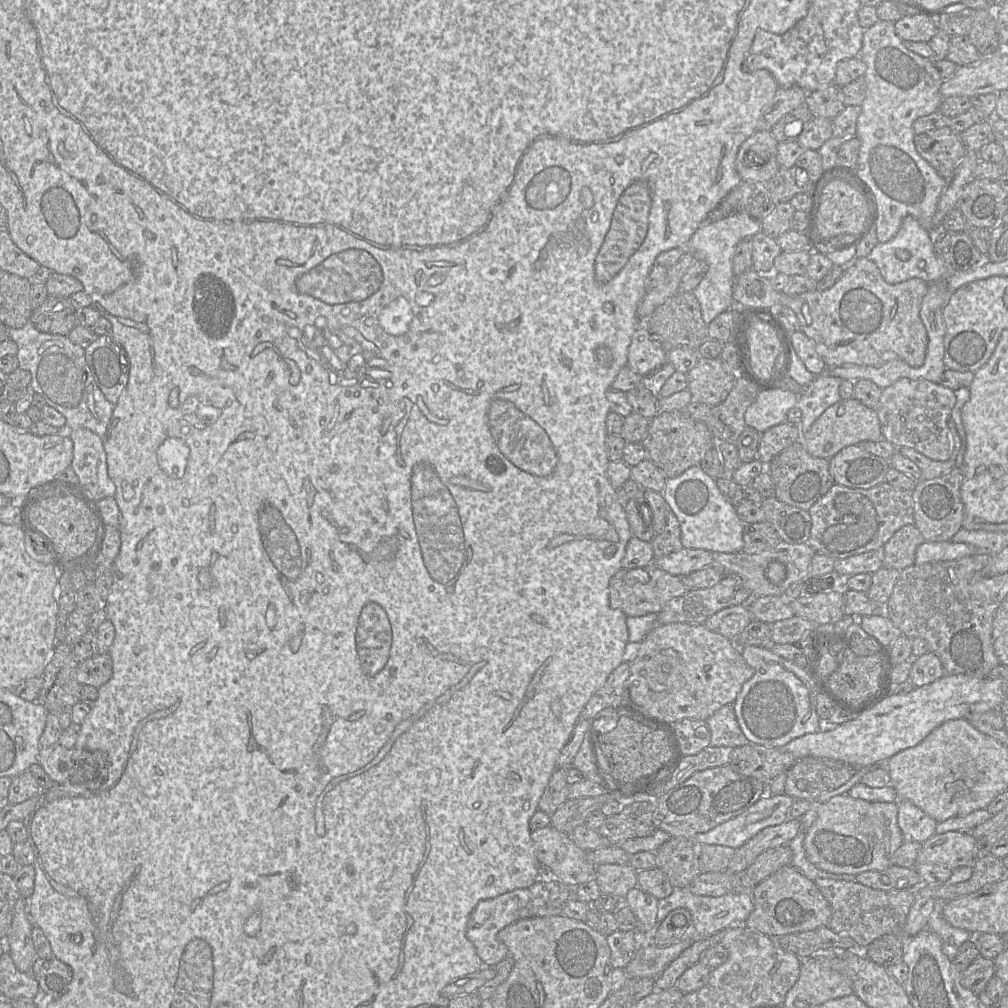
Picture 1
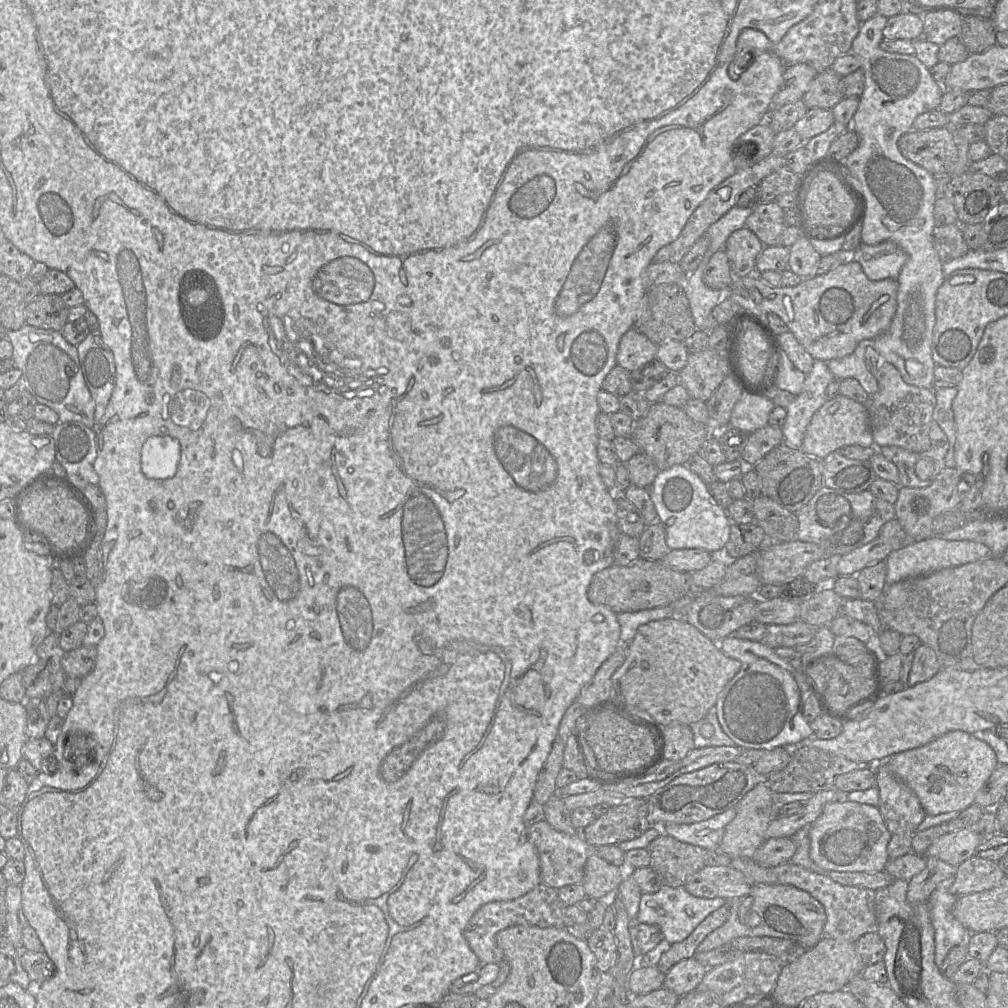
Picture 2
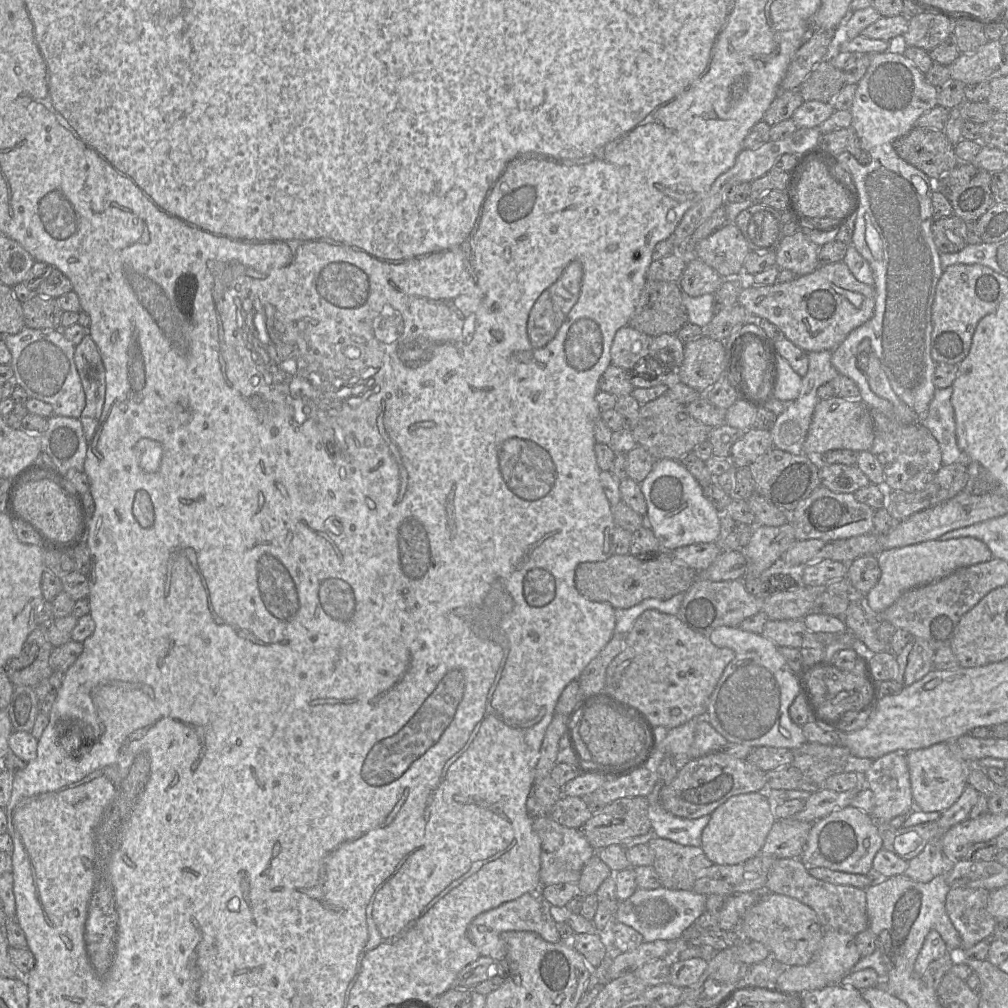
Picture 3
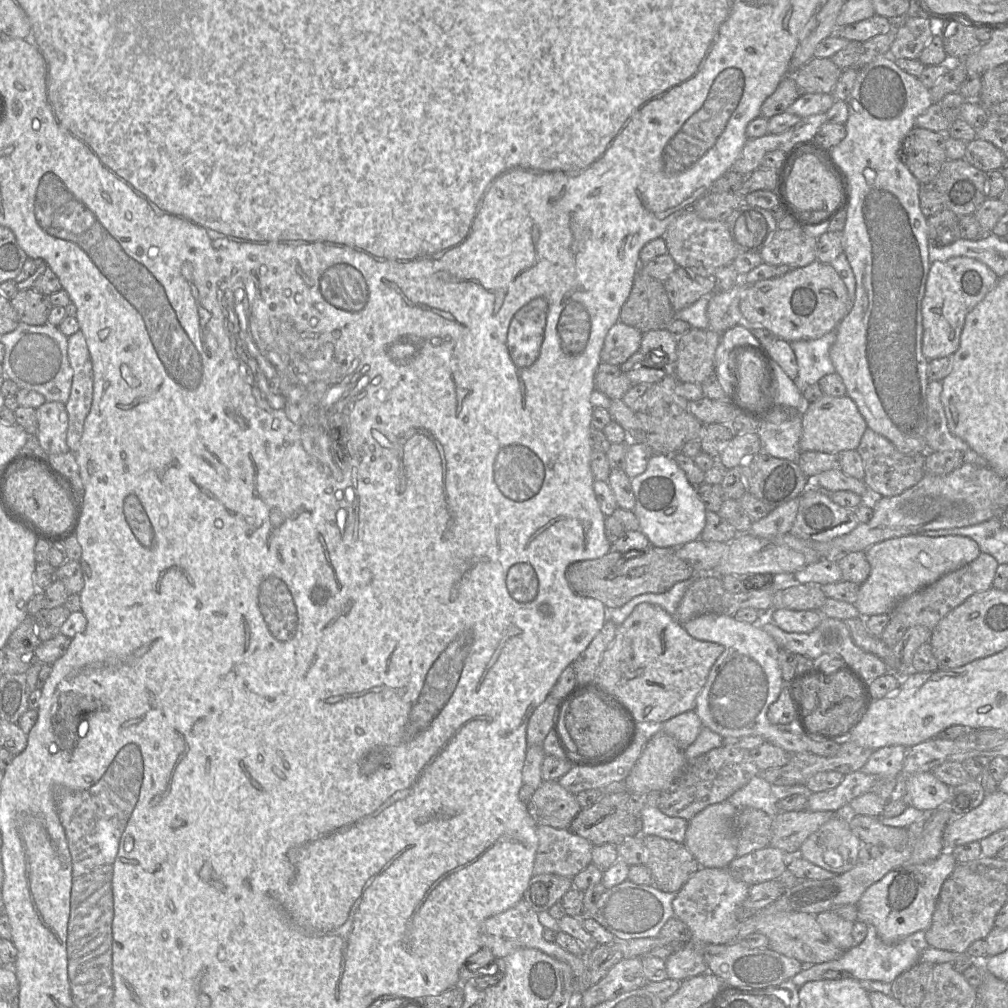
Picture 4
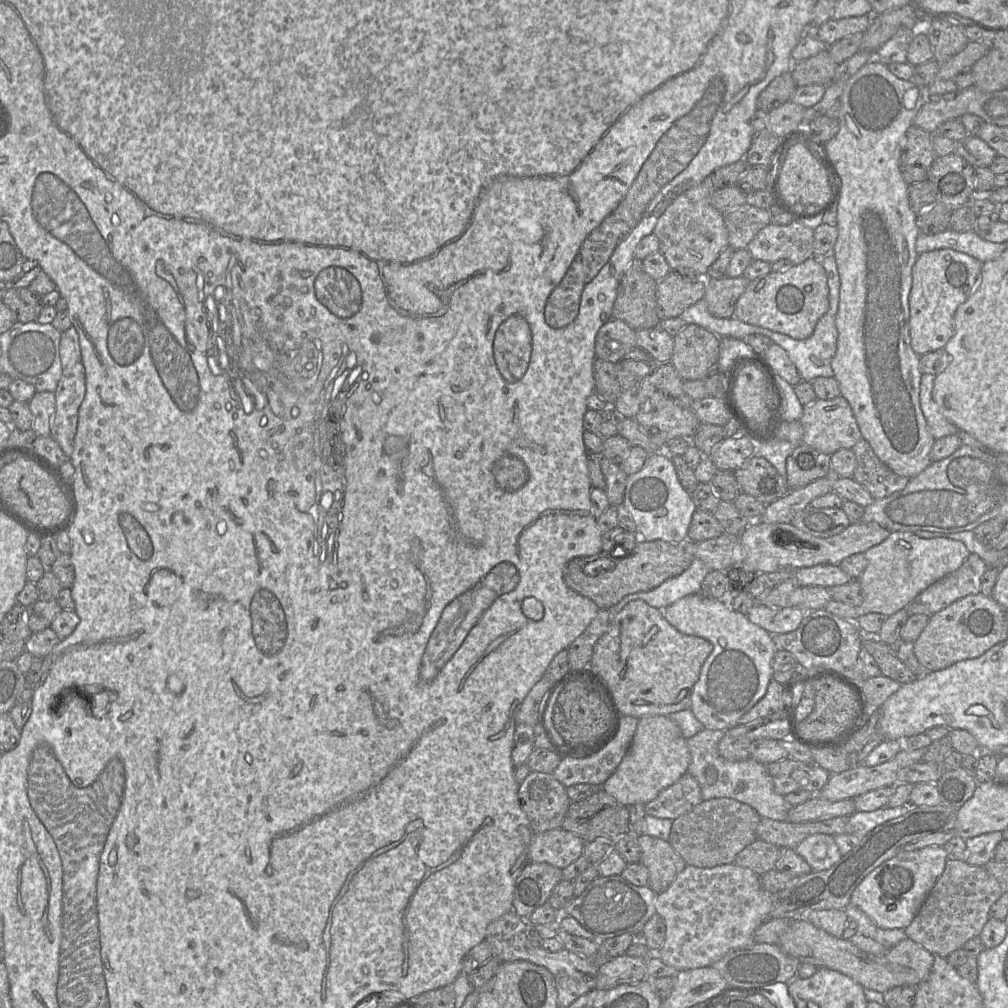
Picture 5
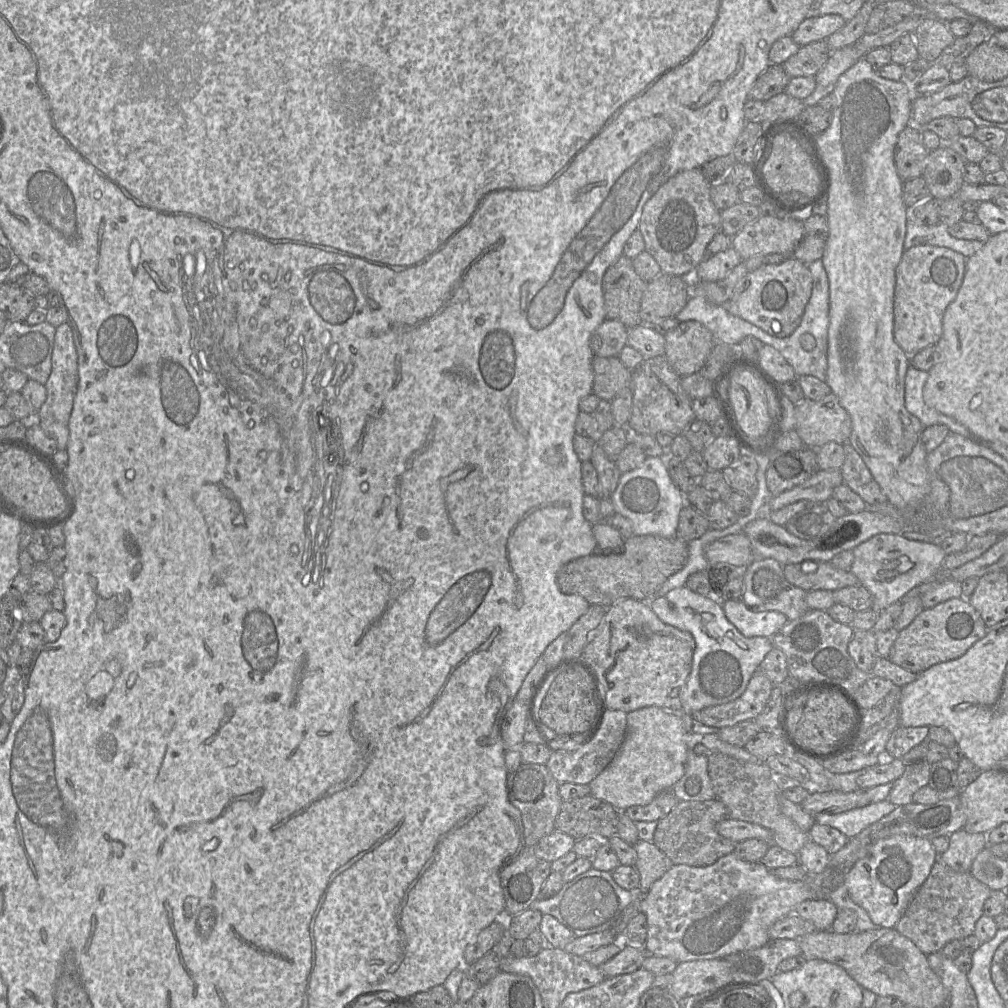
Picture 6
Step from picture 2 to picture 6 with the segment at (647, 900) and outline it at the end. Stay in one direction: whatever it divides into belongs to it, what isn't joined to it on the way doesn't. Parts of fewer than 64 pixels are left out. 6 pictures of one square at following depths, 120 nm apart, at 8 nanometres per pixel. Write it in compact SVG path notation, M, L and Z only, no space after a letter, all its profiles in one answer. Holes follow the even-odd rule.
M593 867L563 884L554 896L546 900L536 899L529 907L556 918L569 929L575 937L613 931L623 934L628 921L639 911L642 896L638 892L620 887L611 872L600 871Z

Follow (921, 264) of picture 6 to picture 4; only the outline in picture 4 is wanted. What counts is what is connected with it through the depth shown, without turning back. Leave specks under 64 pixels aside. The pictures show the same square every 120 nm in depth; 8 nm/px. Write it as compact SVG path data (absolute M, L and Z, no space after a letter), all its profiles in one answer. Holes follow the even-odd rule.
M959 256L931 263L921 303L922 353L926 359L952 356L959 348L966 316L996 286L999 277L982 262Z

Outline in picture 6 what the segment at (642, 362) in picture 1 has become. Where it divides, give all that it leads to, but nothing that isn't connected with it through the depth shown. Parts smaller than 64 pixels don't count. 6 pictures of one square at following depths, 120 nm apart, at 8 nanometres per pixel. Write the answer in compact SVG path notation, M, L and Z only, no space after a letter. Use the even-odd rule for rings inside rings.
M605 319L591 336L591 348L595 356L619 356L627 345L628 330L623 323Z

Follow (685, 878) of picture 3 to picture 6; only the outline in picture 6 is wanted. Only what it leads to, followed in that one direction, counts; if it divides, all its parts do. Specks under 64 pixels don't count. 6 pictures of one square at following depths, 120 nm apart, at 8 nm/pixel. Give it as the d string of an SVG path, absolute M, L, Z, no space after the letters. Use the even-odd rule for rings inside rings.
M639 839L633 846L637 853L634 867L640 875L639 893L641 896L644 896L651 885L660 879L674 864L653 842Z

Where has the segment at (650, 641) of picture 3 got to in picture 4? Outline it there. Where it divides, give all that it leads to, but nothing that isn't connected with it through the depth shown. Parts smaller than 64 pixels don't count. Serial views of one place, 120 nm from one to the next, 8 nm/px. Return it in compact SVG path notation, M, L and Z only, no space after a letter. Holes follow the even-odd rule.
M641 603L617 626L613 642L603 653L595 679L617 695L632 711L638 722L659 722L694 711L697 695L707 681L710 669L723 653L723 646L692 638L674 616L661 607Z

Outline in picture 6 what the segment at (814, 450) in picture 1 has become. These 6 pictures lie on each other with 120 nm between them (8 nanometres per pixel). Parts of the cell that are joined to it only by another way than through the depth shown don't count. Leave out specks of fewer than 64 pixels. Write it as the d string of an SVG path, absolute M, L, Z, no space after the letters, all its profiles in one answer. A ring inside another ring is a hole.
M833 392L820 400L805 398L795 405L796 431L806 447L818 449L828 442L848 443L852 419Z

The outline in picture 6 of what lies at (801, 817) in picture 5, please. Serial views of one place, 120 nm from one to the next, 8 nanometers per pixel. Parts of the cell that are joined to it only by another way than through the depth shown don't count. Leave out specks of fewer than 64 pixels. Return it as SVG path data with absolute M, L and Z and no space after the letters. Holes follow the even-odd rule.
M865 790L841 792L816 791L801 803L802 809L811 814L838 814L867 805Z

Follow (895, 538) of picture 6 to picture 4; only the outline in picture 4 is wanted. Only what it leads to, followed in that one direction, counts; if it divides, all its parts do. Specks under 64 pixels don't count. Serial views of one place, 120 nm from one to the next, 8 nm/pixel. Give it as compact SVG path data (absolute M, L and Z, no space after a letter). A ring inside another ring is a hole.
M920 534L892 538L864 552L871 569L854 603L863 618L891 615L901 600L932 585L942 576L970 564L981 554L978 544L968 537L927 537Z

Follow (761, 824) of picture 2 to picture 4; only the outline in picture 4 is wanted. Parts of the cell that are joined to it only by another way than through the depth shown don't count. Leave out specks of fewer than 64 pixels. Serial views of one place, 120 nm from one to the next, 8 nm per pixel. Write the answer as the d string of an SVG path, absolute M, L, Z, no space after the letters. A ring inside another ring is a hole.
M728 801L710 805L688 821L683 844L693 855L700 867L722 868L737 857L737 835L735 817L738 809Z

